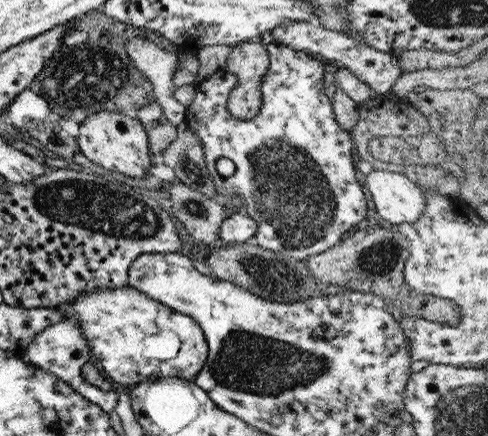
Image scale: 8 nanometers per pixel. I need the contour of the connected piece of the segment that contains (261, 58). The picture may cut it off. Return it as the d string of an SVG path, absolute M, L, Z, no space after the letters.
M258 40L233 45L224 67L237 77L237 85L227 99L229 113L238 119L253 119L263 106L260 86L268 69L266 46Z

